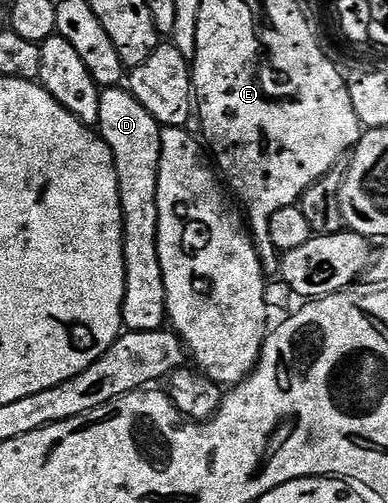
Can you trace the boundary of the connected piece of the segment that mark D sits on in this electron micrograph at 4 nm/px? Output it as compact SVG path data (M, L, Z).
M121 86L101 90L97 126L115 160L121 193L121 215L125 225L125 295L121 301L121 321L126 331L135 334L159 330L167 322L167 292L163 284L163 268L159 264L157 243L157 189L163 128L154 120L151 112L147 112L147 108L143 108L134 95Z

